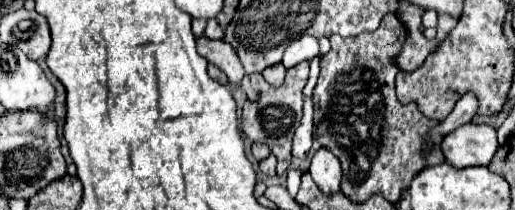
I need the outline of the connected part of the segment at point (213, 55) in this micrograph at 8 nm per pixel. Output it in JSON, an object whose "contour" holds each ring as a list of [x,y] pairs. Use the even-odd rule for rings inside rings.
{"contour":[[[198,36],[196,50],[200,56],[208,58],[208,62],[216,64],[222,72],[226,72],[226,76],[232,84],[242,80],[242,76],[244,76],[242,64],[240,64],[234,48],[226,40],[210,40],[206,36]]]}

